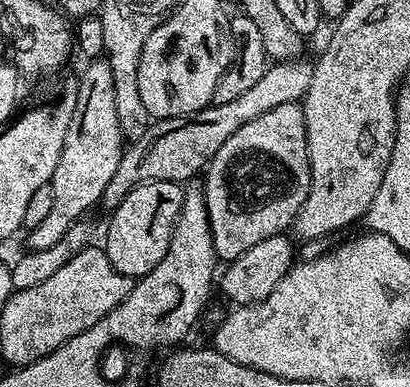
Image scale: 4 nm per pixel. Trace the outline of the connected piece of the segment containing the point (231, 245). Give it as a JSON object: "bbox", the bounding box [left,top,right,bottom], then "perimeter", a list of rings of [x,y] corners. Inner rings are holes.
{"bbox":[201,102,310,264],"perimeter":[[[297,102],[280,104],[280,108],[272,108],[272,112],[264,112],[264,116],[256,116],[256,120],[248,120],[248,124],[244,124],[244,128],[240,128],[240,132],[232,132],[232,136],[228,136],[228,140],[224,140],[220,152],[216,152],[216,156],[206,167],[204,171],[205,178],[206,182],[201,183],[201,188],[208,208],[208,224],[212,232],[215,259],[222,261],[223,258],[223,263],[229,264],[244,252],[248,252],[248,248],[252,248],[255,244],[260,244],[260,240],[268,240],[268,236],[276,236],[289,231],[293,227],[294,217],[298,215],[304,200],[310,195],[310,157],[306,147],[306,121],[304,120],[301,105]]]}

